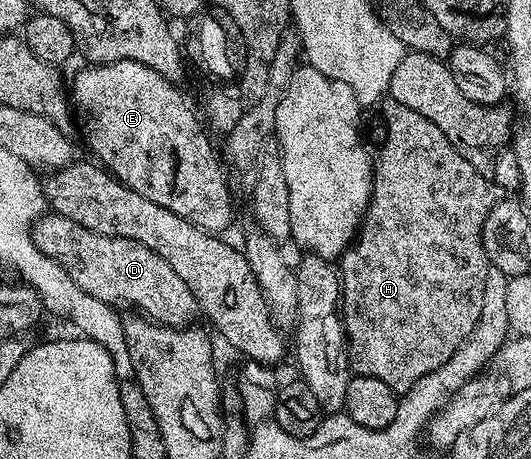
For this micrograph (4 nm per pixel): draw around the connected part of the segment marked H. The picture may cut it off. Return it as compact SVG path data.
M392 103L387 112L387 137L379 148L379 156L373 160L373 179L371 181L371 205L363 215L363 222L359 225L357 239L351 247L343 253L337 267L341 273L341 315L343 330L347 333L347 359L349 367L357 376L381 378L385 386L389 386L397 394L410 390L425 374L433 374L459 349L463 343L471 339L476 328L480 327L483 319L483 305L489 299L487 286L487 255L483 245L483 223L493 210L493 206L501 198L501 190L486 175L483 176L466 160L460 149L453 147L449 138L437 130L429 118L417 114L417 110L409 110L405 106Z

